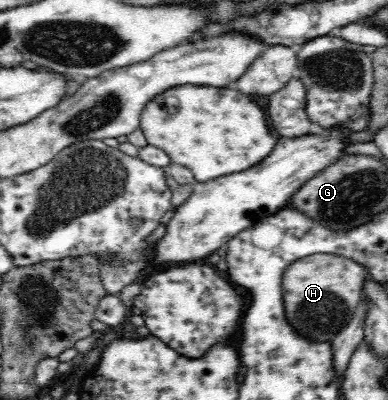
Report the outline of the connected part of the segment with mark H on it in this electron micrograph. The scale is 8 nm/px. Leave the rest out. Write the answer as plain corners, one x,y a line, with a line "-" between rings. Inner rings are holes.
313,255
295,261
295,265
283,273
283,293
293,293
283,295
287,323
300,339
330,343
351,321
355,308
362,301
362,283
367,277
363,267
339,255

